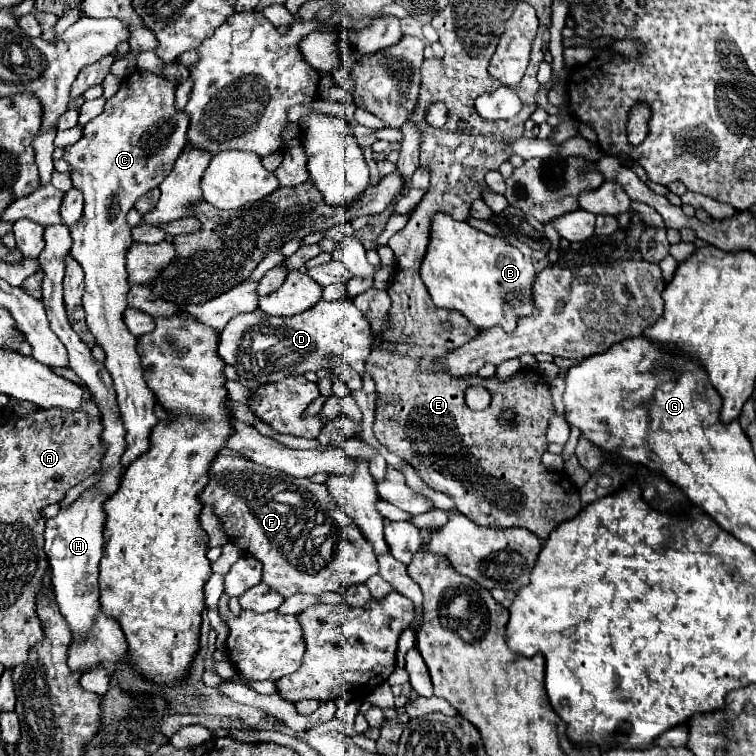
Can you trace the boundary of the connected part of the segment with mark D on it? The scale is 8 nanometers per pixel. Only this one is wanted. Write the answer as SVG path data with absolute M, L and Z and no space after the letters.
M320 299L306 313L294 317L266 317L260 309L236 315L220 333L218 355L236 369L240 379L262 385L282 381L288 375L304 375L306 371L336 369L344 363L362 375L370 353L370 337L370 323L354 307L352 299Z

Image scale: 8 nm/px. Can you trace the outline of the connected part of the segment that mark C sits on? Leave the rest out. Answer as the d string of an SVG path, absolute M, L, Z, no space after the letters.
M136 69L126 81L122 81L118 93L110 97L104 105L104 111L94 117L90 123L84 127L84 135L78 143L72 147L66 147L64 159L72 167L72 183L76 189L82 191L84 195L84 215L78 225L70 229L72 235L72 249L70 255L80 263L84 269L84 297L82 297L82 307L86 311L86 323L88 331L94 335L96 343L104 349L106 353L106 369L112 375L114 389L118 395L118 407L124 419L126 427L126 451L122 455L122 467L126 467L130 461L140 457L148 449L148 435L150 429L158 423L158 417L154 415L154 393L146 387L144 377L142 377L142 367L140 367L140 357L136 353L136 337L126 331L126 325L122 321L122 313L126 309L126 293L130 289L128 285L128 273L126 273L126 251L132 245L132 227L126 223L126 213L134 207L136 199L150 189L158 187L164 177L170 173L176 157L184 151L186 147L186 131L188 131L188 115L184 111L174 109L174 87L170 81L162 79L156 73Z

